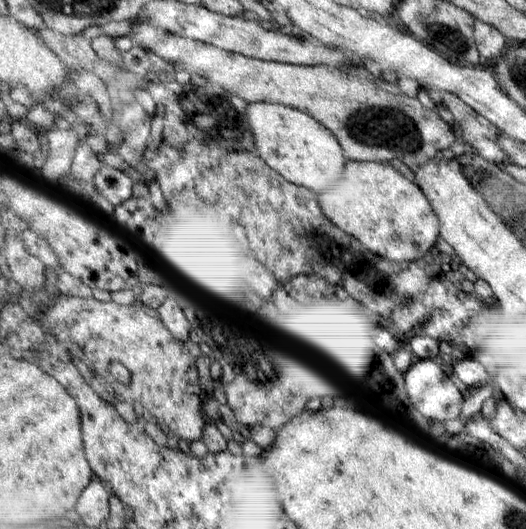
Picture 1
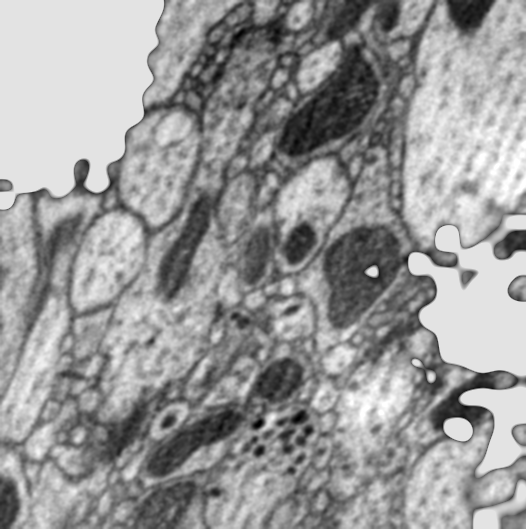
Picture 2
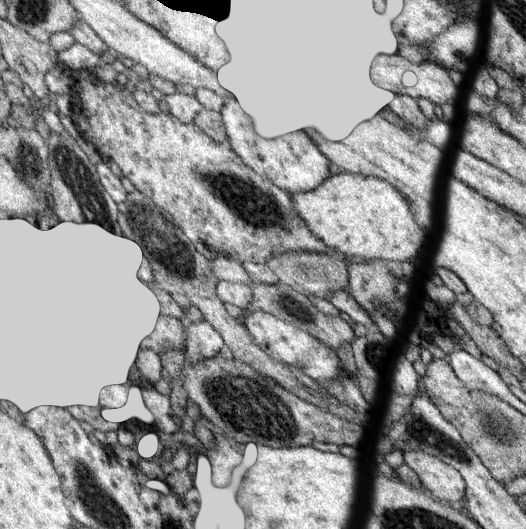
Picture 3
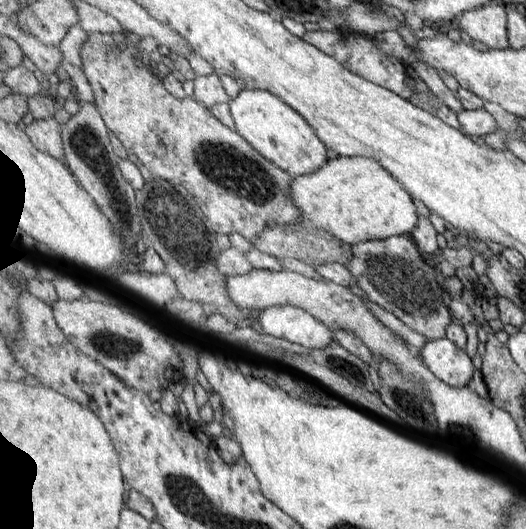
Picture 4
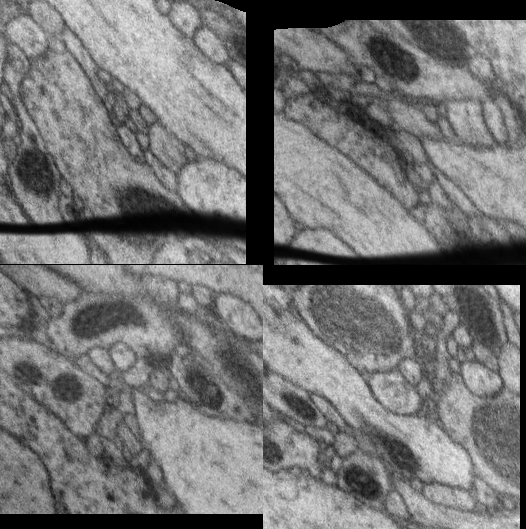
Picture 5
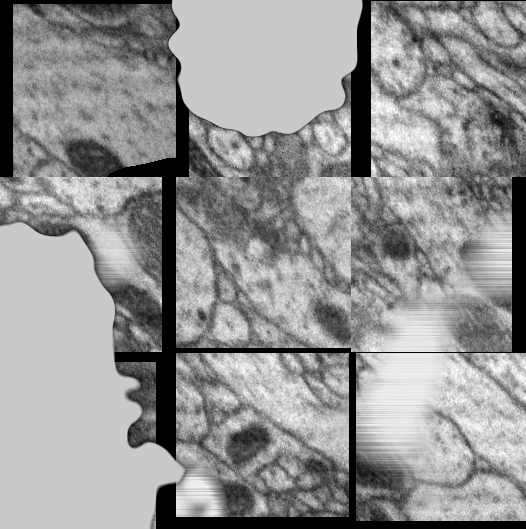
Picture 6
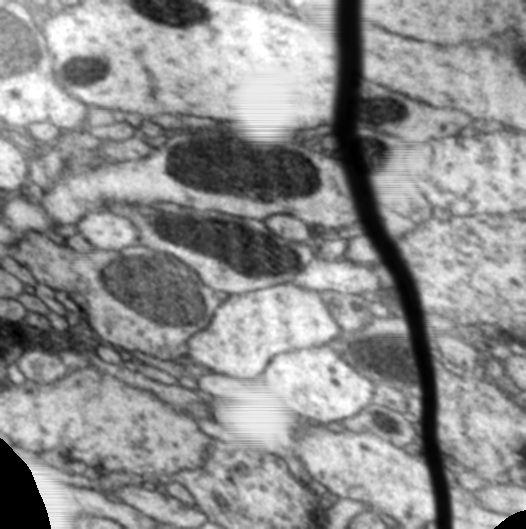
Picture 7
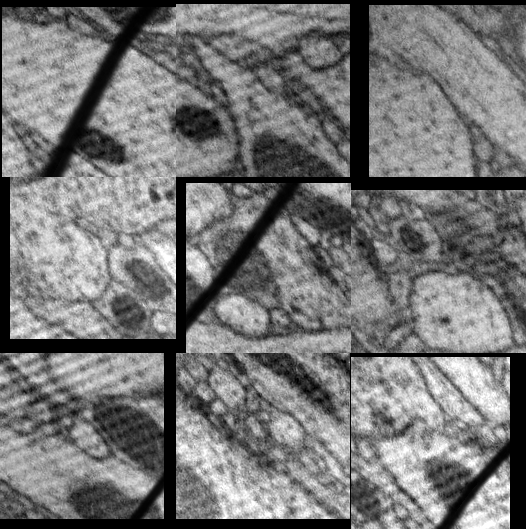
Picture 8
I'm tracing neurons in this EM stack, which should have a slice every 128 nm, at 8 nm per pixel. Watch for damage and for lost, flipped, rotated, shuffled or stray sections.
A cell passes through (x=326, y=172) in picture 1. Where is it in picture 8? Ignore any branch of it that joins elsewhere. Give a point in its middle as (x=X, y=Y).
(x=454, y=313)

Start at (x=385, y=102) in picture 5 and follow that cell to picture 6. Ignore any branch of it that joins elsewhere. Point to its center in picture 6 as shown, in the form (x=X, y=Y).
(x=439, y=21)

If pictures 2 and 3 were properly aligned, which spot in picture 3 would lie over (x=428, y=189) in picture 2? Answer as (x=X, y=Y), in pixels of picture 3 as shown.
(x=319, y=480)

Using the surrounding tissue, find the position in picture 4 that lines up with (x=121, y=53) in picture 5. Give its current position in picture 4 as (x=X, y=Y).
(x=176, y=8)

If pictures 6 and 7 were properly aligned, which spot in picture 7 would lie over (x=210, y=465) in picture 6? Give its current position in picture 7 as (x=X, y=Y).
(x=393, y=131)

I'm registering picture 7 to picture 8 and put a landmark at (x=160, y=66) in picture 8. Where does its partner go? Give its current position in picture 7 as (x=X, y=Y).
(x=164, y=109)

